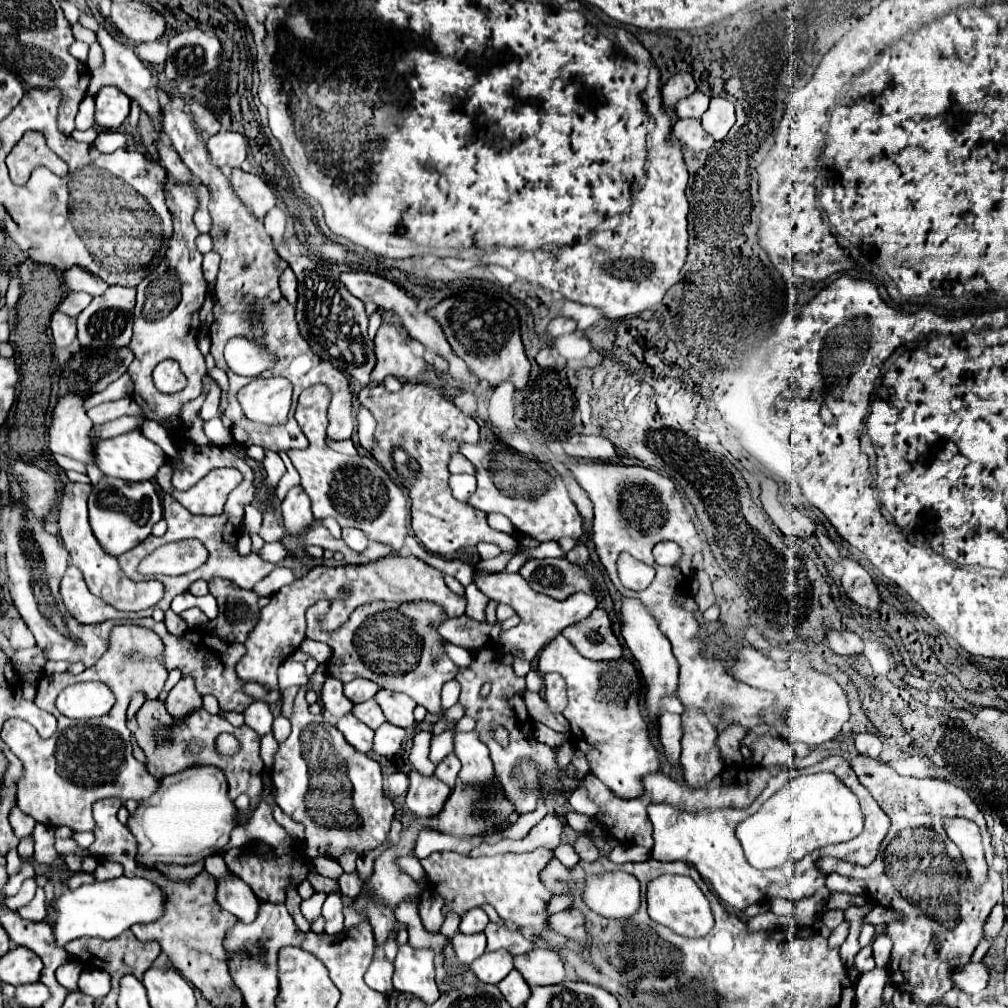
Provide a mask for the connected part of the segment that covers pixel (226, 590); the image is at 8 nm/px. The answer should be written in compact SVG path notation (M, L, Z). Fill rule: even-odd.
M215 579L209 583L209 593L215 595L219 603L219 617L209 621L207 629L219 639L245 643L259 621L259 595L245 591L227 579Z

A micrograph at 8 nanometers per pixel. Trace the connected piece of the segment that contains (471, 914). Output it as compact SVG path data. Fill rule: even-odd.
M475 907L475 909L469 909L467 913L463 913L463 919L461 919L461 933L481 933L489 923L489 917L487 913L481 909L481 907Z

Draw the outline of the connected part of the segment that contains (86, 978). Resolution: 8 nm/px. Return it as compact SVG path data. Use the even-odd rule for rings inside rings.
M103 969L83 971L79 977L79 991L91 995L97 1001L101 1001L109 993L109 989L111 989L111 975L105 973Z

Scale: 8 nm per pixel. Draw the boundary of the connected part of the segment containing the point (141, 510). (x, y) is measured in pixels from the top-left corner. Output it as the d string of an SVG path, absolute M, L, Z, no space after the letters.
M103 477L89 495L89 523L95 539L105 549L105 553L119 557L121 553L133 549L143 539L151 535L151 527L161 519L163 507L157 489L151 481L141 485L119 481L113 477Z

